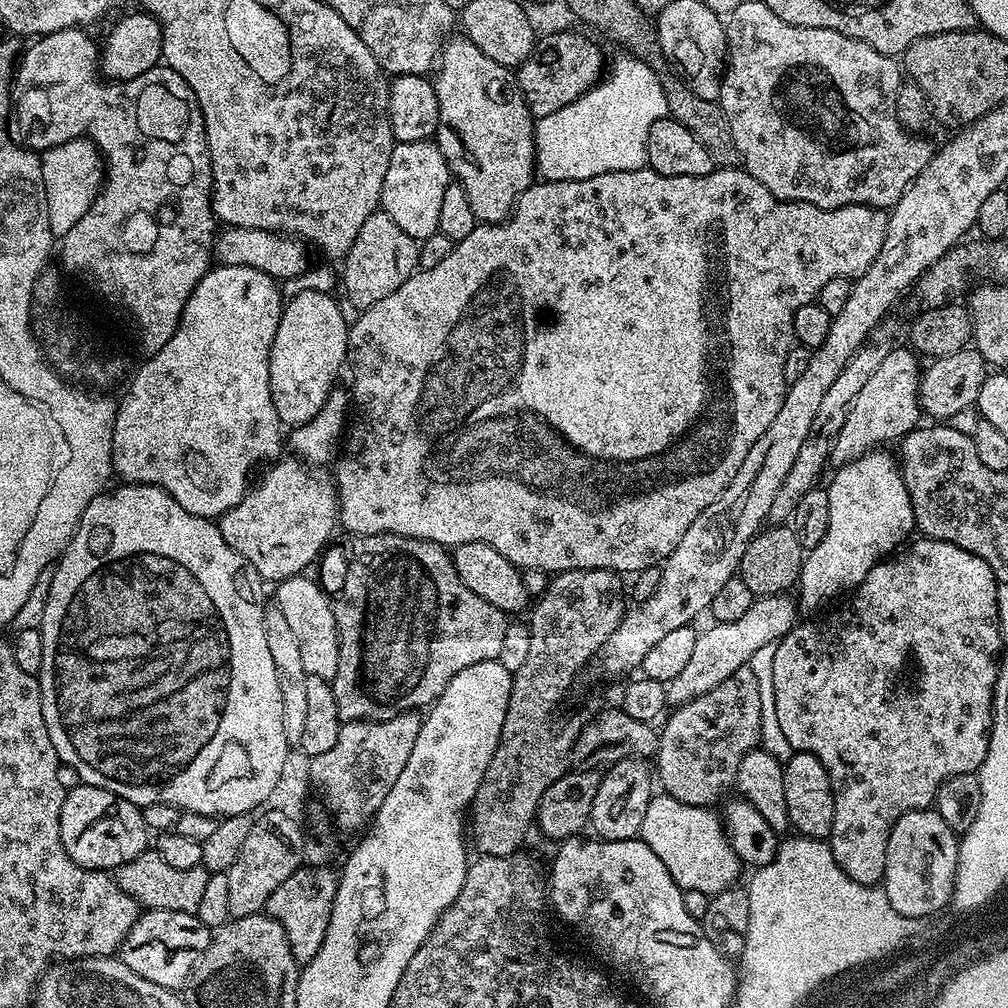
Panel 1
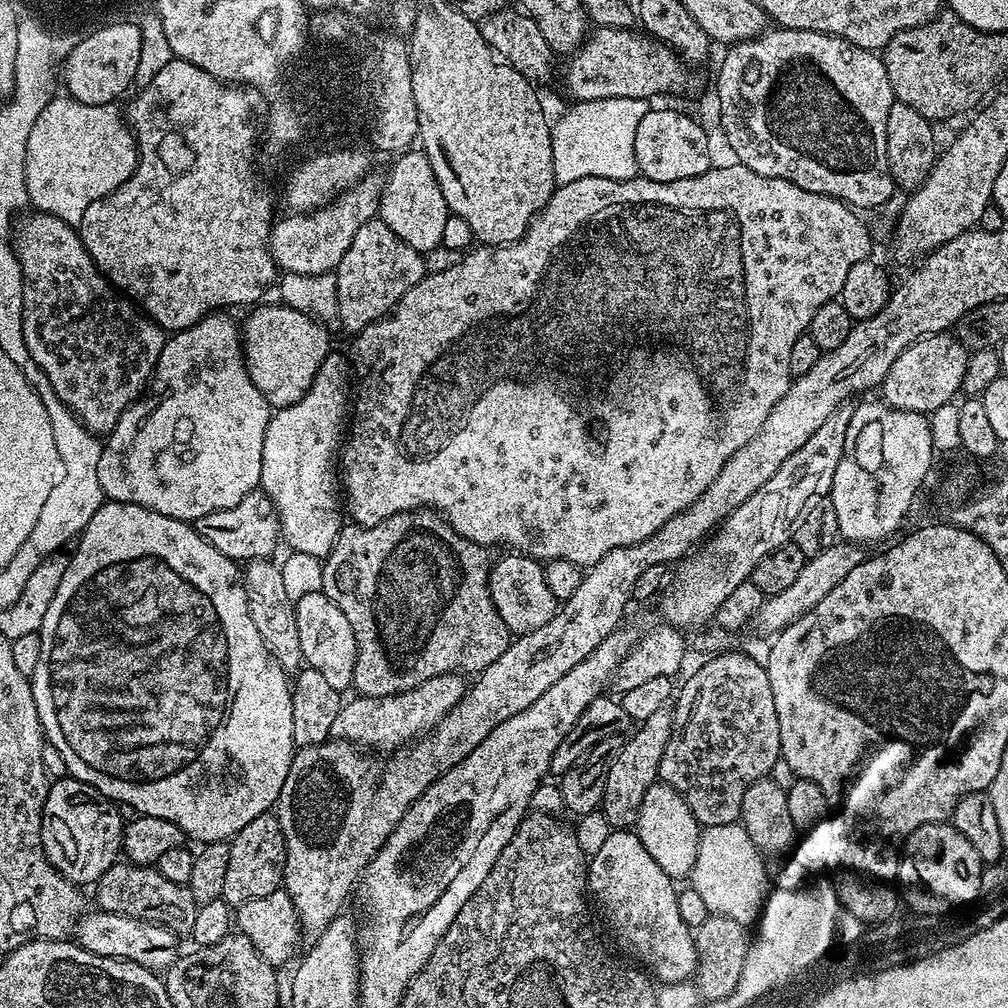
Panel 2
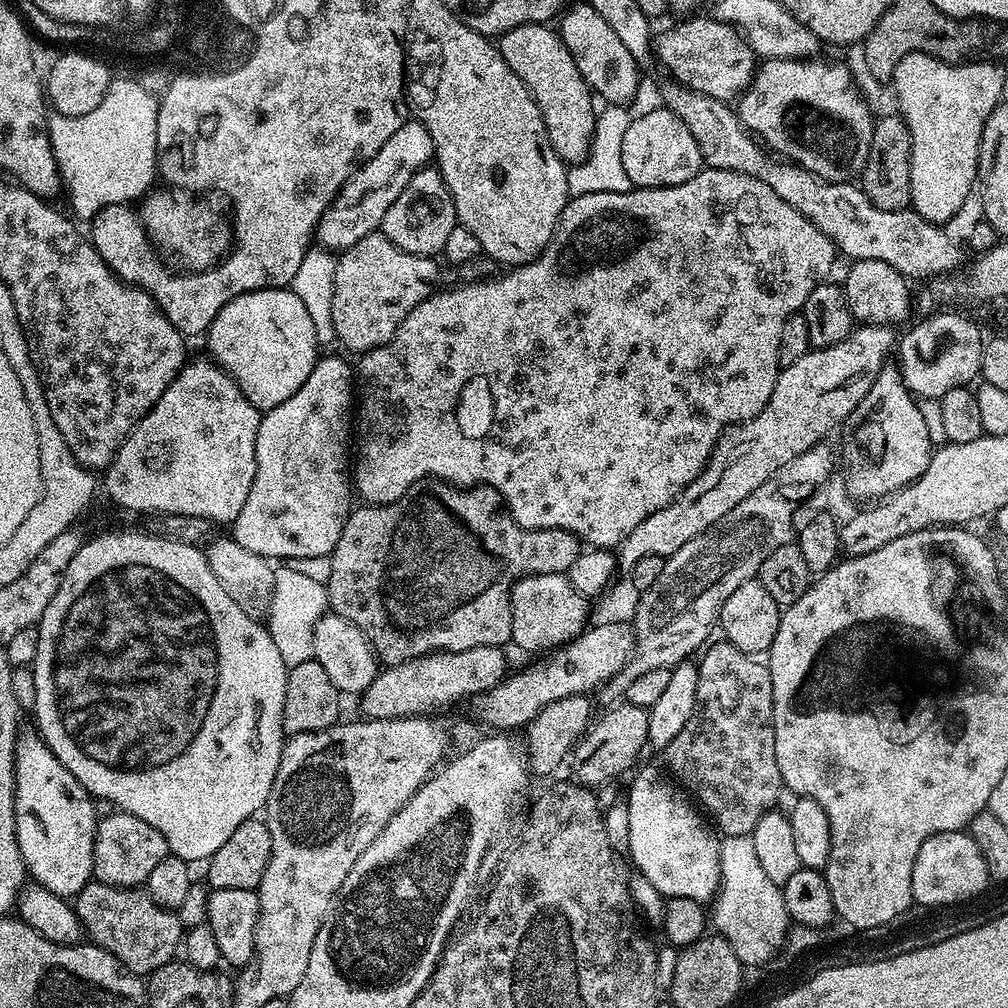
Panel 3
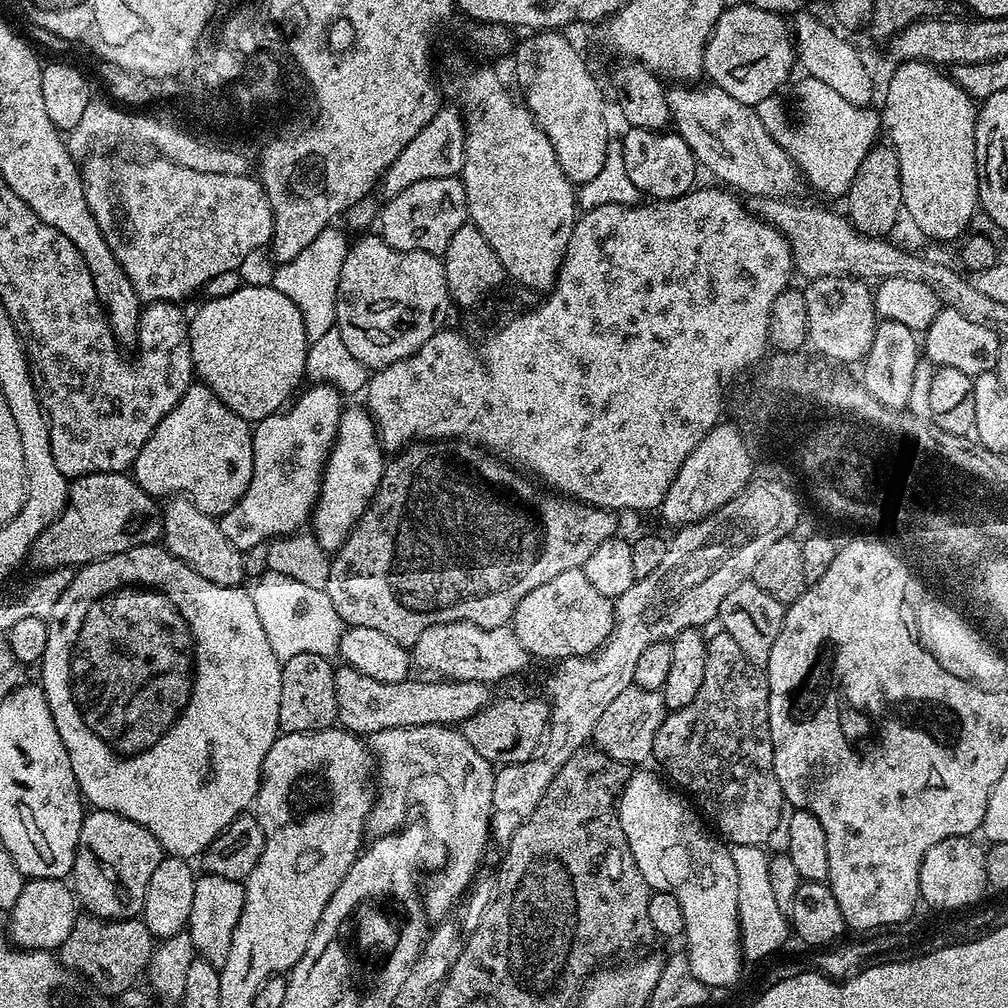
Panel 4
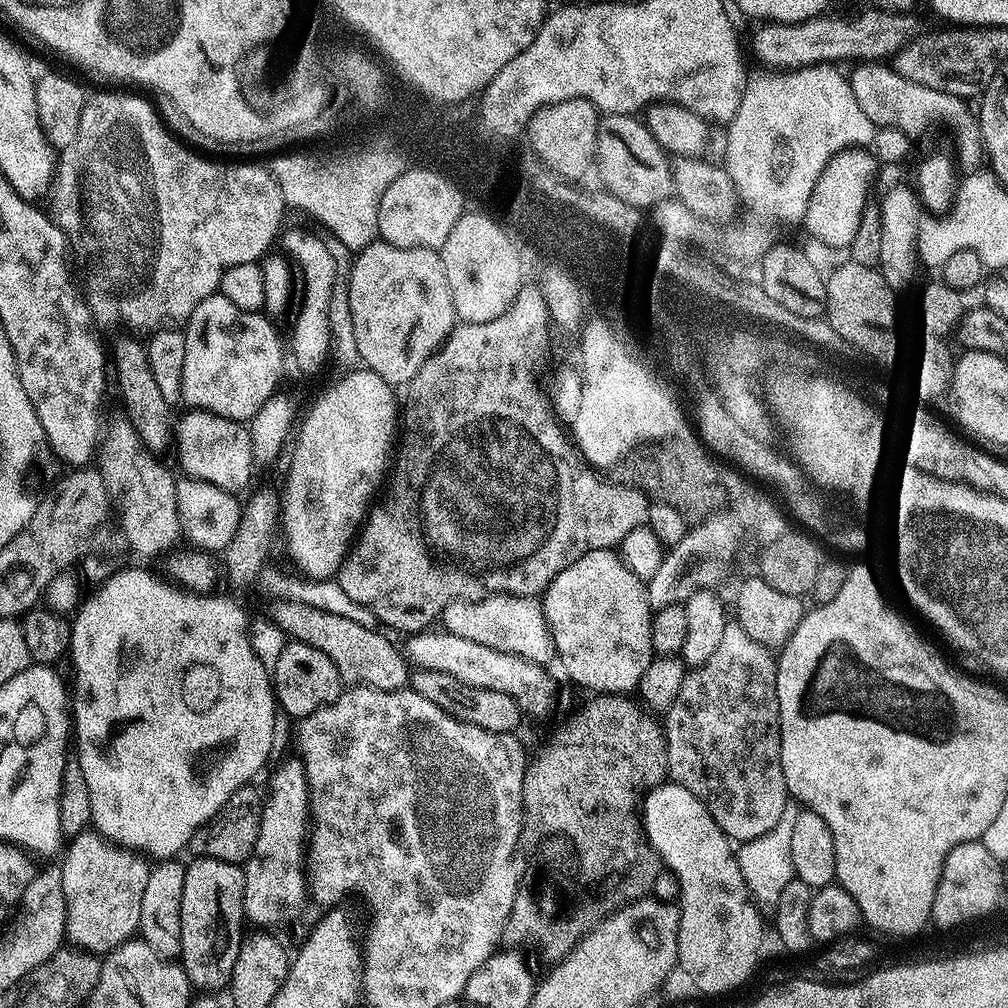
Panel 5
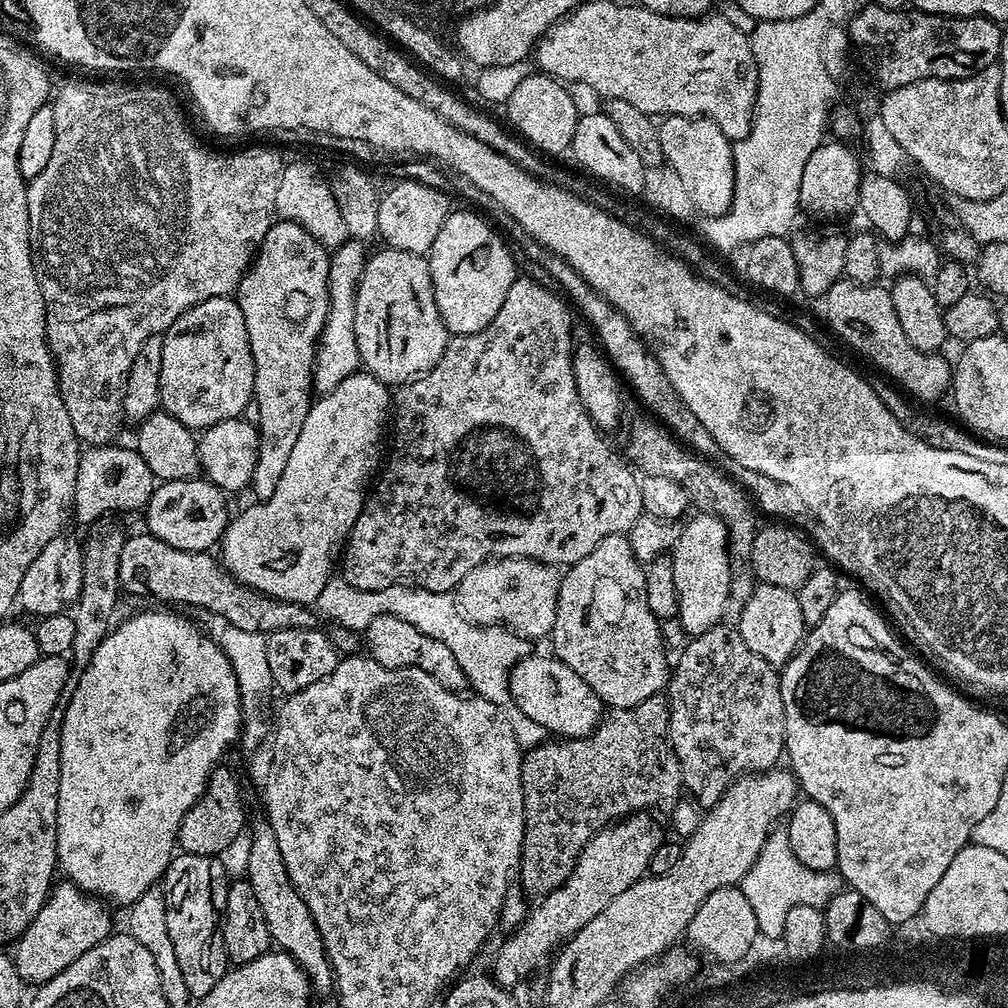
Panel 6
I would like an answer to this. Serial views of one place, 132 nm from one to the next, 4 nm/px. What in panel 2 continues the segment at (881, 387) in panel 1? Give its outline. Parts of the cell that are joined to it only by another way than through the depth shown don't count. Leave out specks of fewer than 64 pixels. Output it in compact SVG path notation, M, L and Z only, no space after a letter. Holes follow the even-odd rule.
M952 334L927 336L914 342L890 366L882 385L883 403L907 412L934 413L943 404L953 403L964 386L964 375L970 352Z

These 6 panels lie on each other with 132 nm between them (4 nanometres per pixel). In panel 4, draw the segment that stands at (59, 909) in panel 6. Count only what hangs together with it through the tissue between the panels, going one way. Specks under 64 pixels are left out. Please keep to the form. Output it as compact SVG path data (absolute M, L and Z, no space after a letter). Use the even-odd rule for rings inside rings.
M101 808L89 811L82 822L82 834L78 834L76 857L70 877L71 887L78 897L79 903L84 904L93 916L101 916L103 920L130 920L139 917L144 911L146 902L146 886L150 886L150 877L158 870L158 862L163 860L166 853L164 847L154 838L146 826L138 822L130 822L130 818L122 818L117 812L107 812Z

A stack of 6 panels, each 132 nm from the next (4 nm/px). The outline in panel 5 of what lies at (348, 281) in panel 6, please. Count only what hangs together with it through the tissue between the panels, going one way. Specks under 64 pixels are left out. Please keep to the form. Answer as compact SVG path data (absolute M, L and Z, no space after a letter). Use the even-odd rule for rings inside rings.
M292 228L288 233L285 231L283 251L290 257L291 263L295 265L304 275L304 305L292 324L292 344L290 340L290 356L296 359L296 368L300 372L316 372L324 363L329 363L332 350L329 315L327 313L327 302L331 298L332 287L338 281L338 267L331 256L329 245L319 240L312 232L304 228Z

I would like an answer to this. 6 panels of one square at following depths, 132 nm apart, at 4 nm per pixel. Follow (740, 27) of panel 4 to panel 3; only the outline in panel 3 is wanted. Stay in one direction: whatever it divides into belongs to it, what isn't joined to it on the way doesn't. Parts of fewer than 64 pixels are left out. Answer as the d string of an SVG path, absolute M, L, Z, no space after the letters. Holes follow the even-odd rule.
M711 15L695 16L681 19L684 20L681 24L655 37L655 59L658 64L660 60L661 66L672 75L669 77L675 83L715 100L735 101L752 81L752 74L758 67L758 57L745 40L743 32Z

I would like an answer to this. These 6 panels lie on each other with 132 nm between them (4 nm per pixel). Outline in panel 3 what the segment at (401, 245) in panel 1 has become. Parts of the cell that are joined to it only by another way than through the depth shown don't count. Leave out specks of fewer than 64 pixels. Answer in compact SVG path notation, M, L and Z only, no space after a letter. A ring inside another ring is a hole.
M380 230L366 234L366 238L354 242L354 246L343 249L334 270L332 313L336 340L355 354L390 342L406 314L437 291L442 268L436 262L431 256L410 254L394 246Z

